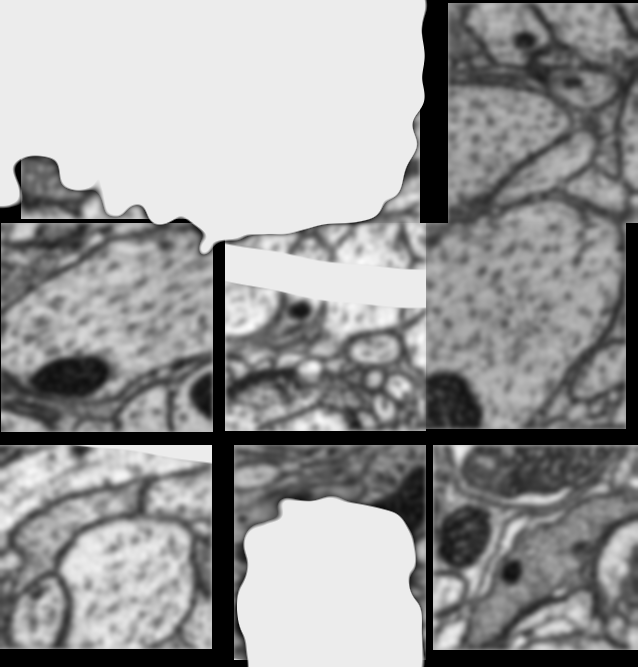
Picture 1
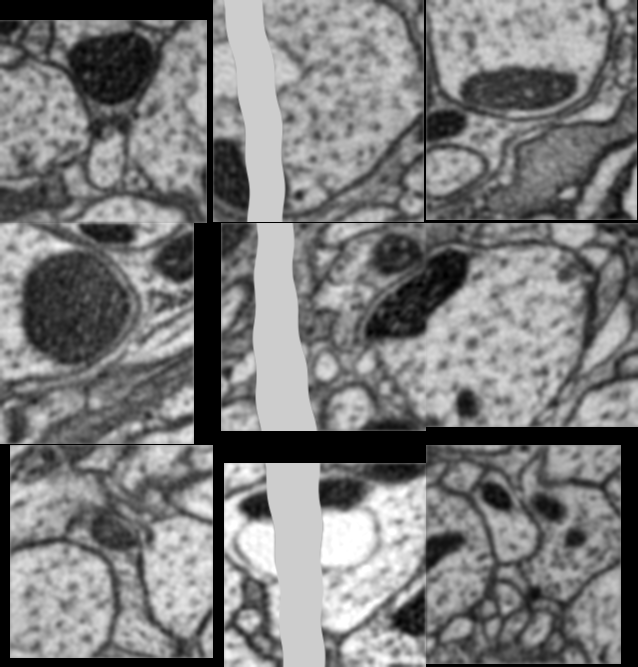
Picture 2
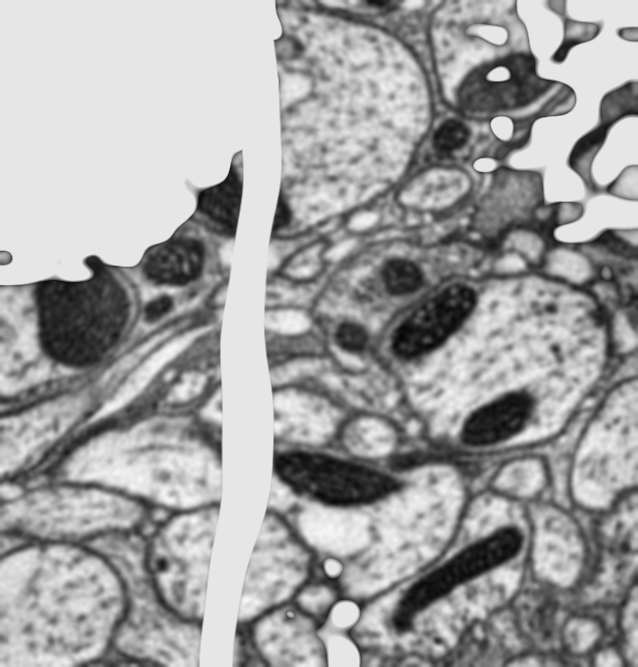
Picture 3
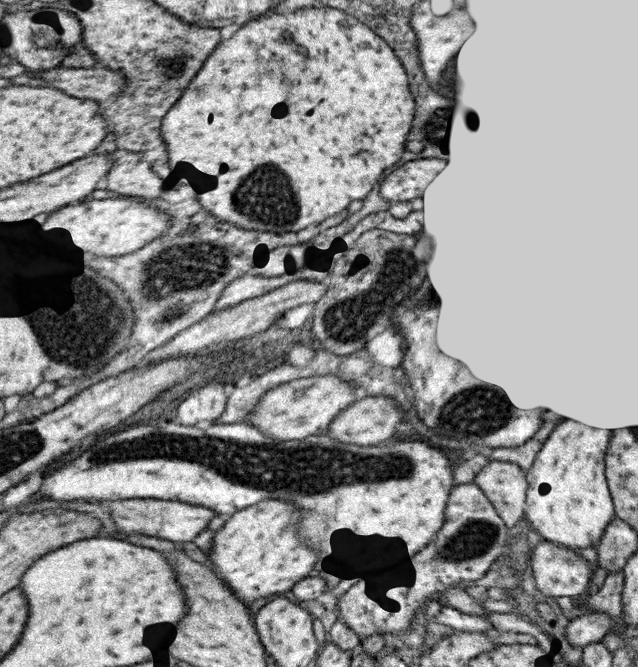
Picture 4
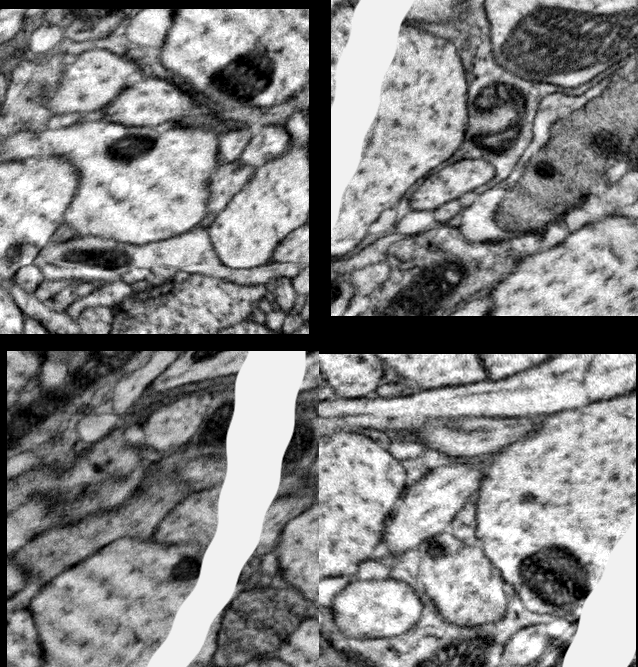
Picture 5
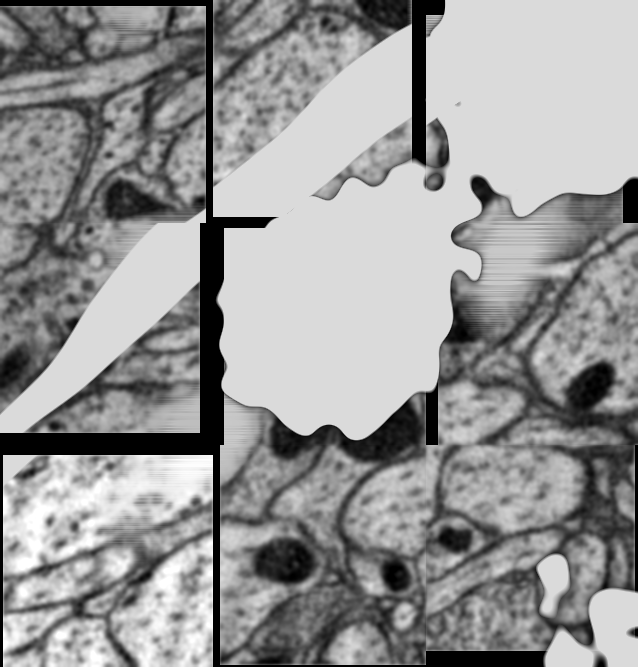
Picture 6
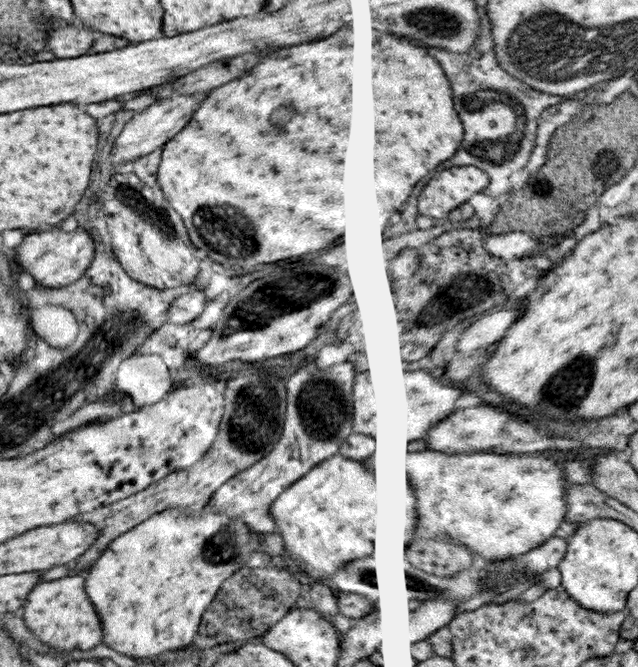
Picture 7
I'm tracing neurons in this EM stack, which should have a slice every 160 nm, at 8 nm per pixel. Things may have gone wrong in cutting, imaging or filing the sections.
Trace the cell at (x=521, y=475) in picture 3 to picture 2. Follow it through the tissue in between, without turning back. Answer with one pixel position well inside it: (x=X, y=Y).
(x=459, y=477)

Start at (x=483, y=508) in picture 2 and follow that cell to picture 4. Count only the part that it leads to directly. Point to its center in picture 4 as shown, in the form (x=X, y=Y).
(x=557, y=570)

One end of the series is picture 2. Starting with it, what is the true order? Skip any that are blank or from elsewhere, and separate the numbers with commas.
2, 3, 4, 1, 5, 7, 6

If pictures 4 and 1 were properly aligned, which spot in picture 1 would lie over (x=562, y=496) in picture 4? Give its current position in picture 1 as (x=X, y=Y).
(x=363, y=244)

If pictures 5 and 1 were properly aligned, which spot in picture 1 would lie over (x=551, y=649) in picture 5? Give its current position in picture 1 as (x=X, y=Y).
(x=260, y=489)

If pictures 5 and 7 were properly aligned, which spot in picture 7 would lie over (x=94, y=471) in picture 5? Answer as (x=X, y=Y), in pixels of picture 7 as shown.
(x=109, y=456)

